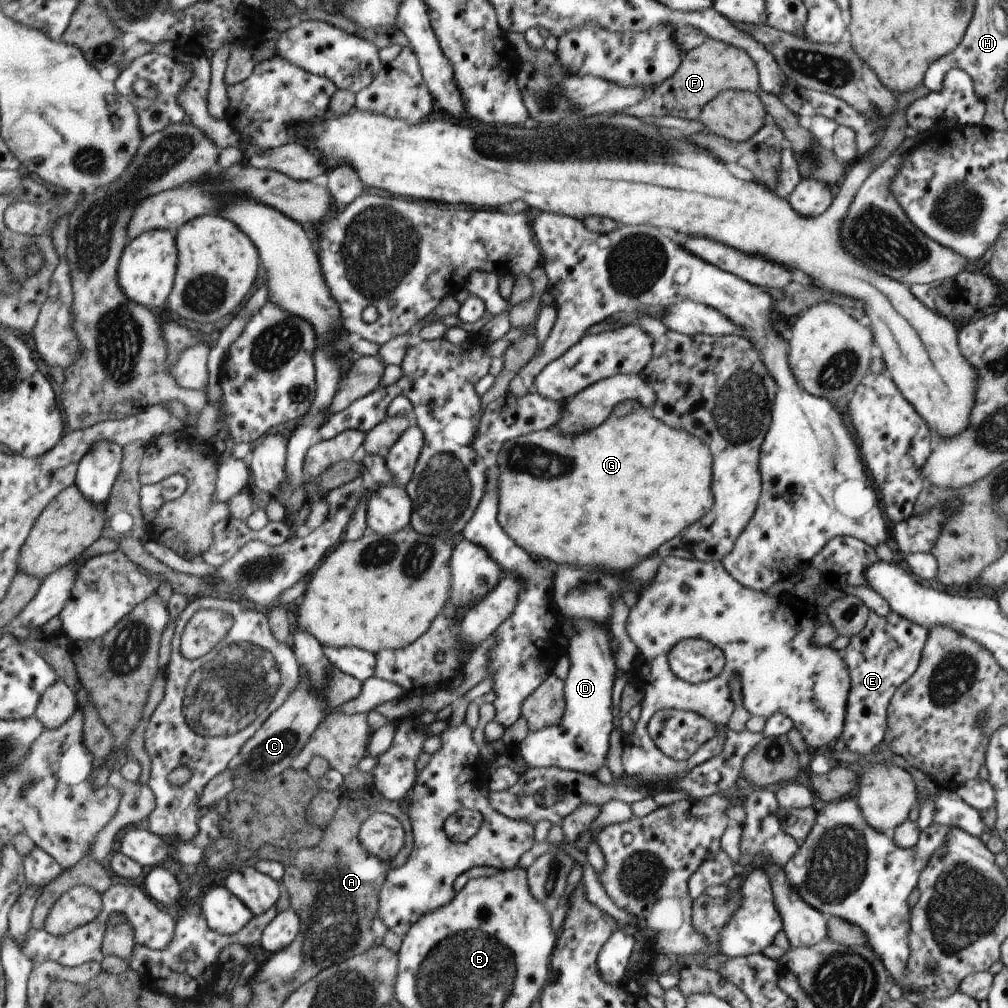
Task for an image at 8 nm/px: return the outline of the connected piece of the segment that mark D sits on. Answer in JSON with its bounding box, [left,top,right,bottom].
[512,620,615,776]

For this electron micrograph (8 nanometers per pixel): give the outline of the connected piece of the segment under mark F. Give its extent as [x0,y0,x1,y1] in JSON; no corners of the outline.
[622,37,760,120]

